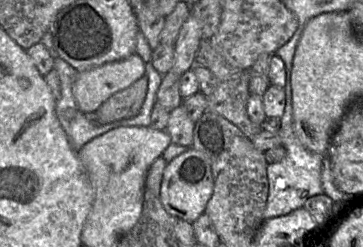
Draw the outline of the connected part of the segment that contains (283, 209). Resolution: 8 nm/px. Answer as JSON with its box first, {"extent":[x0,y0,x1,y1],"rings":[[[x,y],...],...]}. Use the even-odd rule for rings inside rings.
{"extent":[263,80,324,222],"rings":[[[286,80],[284,91],[286,105],[281,117],[279,135],[282,140],[281,145],[286,149],[286,156],[278,163],[267,164],[266,171],[269,187],[263,222],[270,218],[284,216],[303,207],[307,199],[324,193],[321,183],[321,168],[324,157],[307,150],[296,137],[293,128],[292,87],[289,80]]]}

